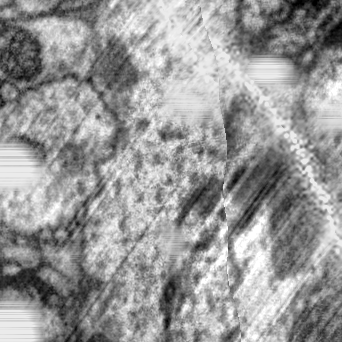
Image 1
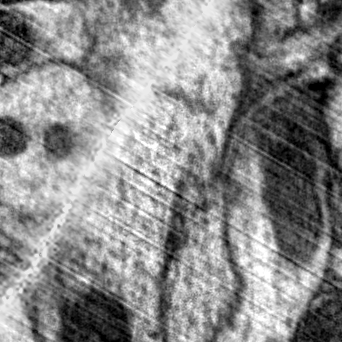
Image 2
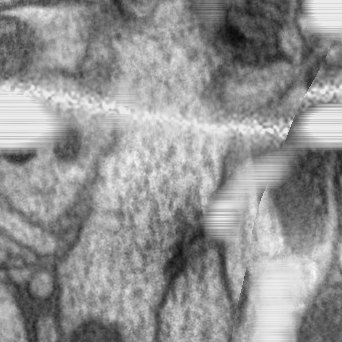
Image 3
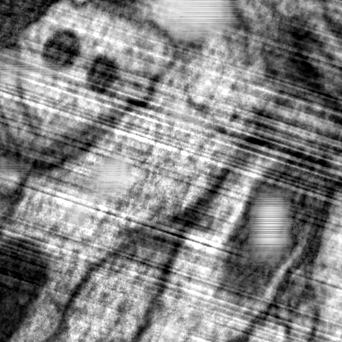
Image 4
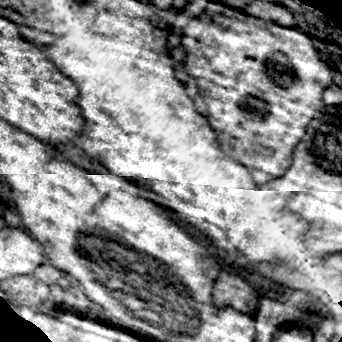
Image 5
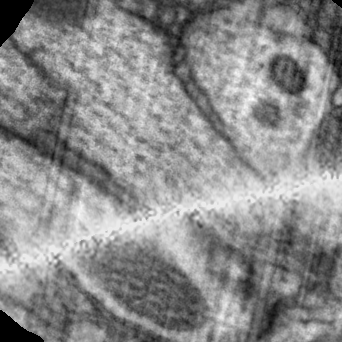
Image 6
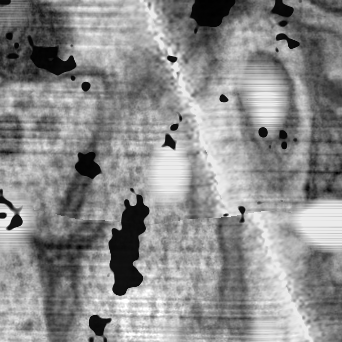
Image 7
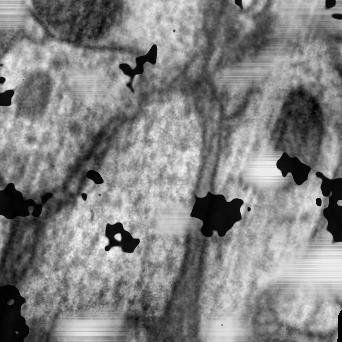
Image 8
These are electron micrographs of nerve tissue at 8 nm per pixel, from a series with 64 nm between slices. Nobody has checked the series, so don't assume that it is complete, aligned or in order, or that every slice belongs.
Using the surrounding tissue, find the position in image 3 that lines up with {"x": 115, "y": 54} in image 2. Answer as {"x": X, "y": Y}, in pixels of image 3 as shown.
{"x": 108, "y": 60}

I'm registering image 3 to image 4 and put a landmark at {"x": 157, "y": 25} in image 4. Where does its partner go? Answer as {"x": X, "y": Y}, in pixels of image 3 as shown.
{"x": 70, "y": 72}

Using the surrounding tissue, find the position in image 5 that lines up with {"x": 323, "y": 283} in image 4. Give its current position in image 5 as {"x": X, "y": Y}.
{"x": 64, "y": 316}

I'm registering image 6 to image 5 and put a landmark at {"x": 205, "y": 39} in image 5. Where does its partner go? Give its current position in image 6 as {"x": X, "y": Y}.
{"x": 211, "y": 49}

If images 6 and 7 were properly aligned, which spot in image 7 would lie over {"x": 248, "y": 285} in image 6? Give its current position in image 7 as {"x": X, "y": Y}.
{"x": 209, "y": 41}

